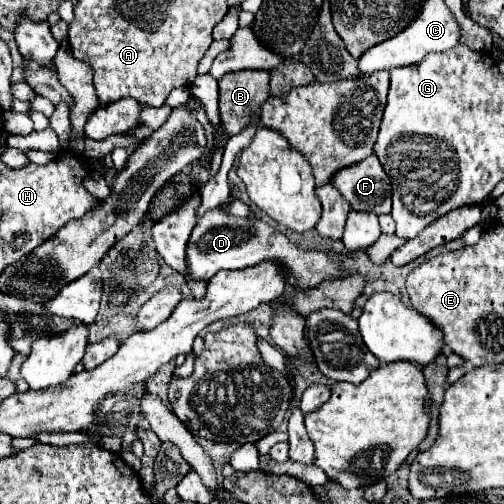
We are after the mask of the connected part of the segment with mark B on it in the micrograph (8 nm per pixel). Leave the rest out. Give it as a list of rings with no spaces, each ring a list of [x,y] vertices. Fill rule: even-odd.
[[[241,70],[225,74],[219,80],[219,114],[221,124],[229,136],[241,132],[251,116],[259,116],[261,104],[269,98],[269,70]]]

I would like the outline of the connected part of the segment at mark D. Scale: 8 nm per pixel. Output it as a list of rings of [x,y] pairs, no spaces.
[[[209,210],[201,222],[191,232],[187,242],[187,262],[189,274],[187,282],[209,280],[219,270],[241,270],[247,266],[255,266],[263,260],[277,260],[287,270],[287,282],[291,286],[299,286],[303,290],[317,286],[325,278],[339,276],[339,264],[331,262],[331,258],[323,252],[303,252],[295,244],[291,244],[285,234],[265,224],[259,218],[235,218],[225,214],[223,210]]]

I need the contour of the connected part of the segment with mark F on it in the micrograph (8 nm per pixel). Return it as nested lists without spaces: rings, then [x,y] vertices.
[[[375,154],[333,174],[331,184],[345,196],[353,210],[391,214],[391,180]]]

